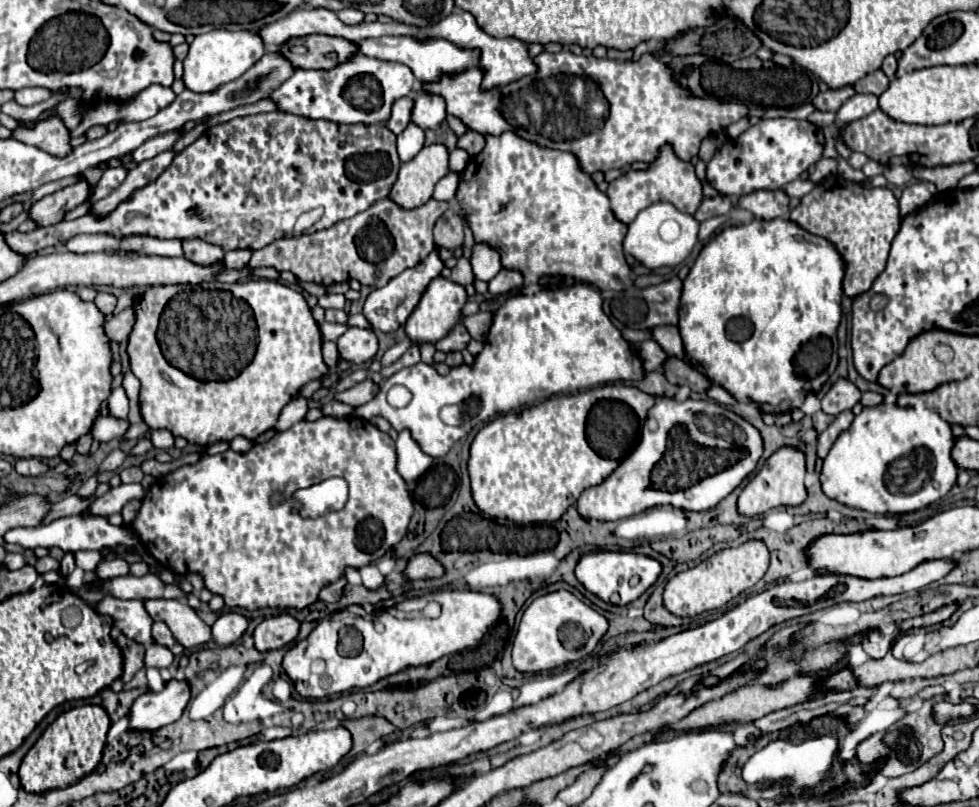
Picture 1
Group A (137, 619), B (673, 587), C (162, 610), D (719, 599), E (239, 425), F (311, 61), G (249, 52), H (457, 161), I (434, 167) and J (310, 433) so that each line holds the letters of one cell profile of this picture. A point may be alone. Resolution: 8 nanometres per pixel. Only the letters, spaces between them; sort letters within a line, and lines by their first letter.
A
B D
C
E
F
G
H
I
J

